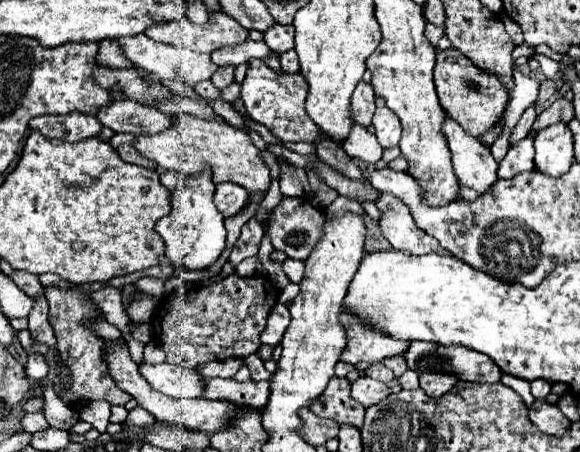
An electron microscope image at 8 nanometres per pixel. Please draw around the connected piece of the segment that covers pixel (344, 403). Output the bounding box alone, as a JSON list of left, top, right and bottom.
[310,377,364,427]

